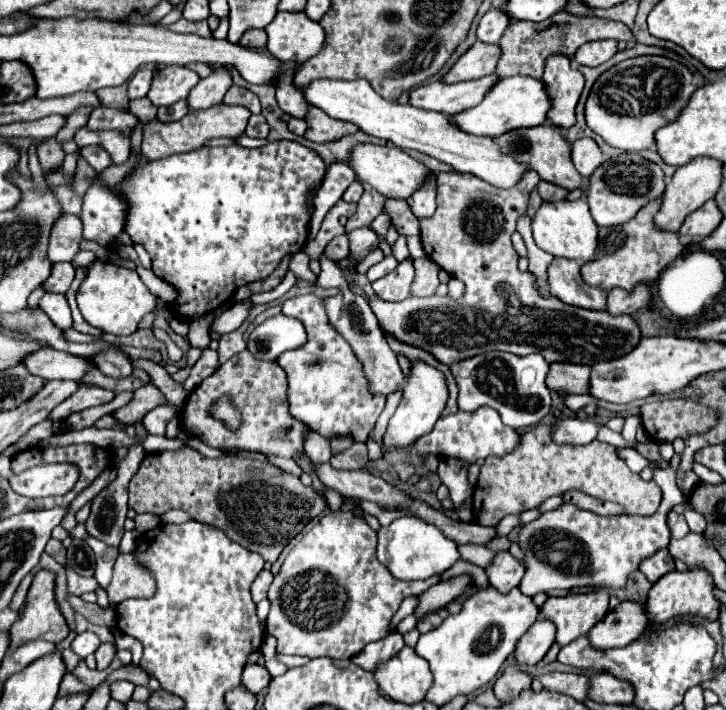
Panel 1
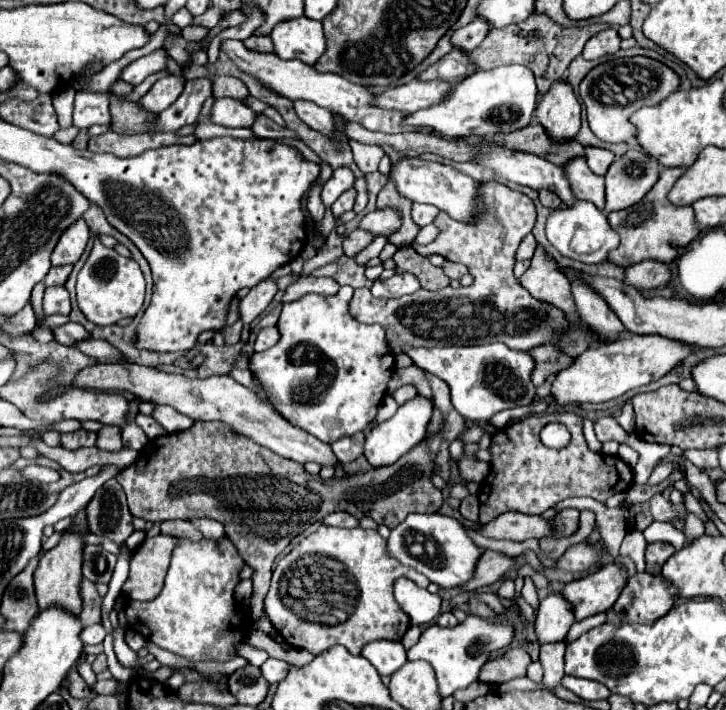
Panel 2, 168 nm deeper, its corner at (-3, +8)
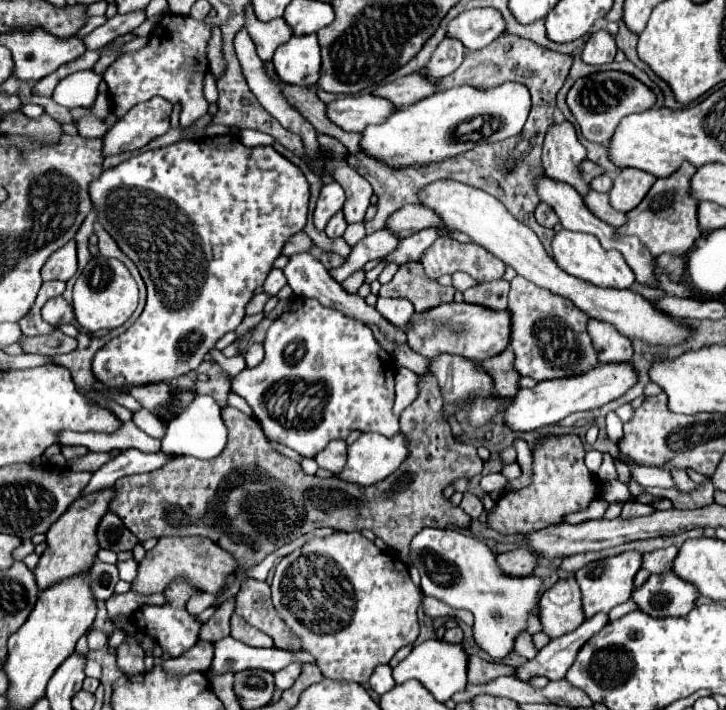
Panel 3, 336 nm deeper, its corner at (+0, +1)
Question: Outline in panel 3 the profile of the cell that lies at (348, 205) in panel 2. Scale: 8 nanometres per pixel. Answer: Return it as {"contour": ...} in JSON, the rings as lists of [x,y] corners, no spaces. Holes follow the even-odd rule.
{"contour":[[[338,213],[338,215],[334,215],[334,217],[328,221],[328,225],[326,225],[324,233],[326,233],[330,239],[338,239],[338,237],[342,237],[342,235],[344,235],[344,229],[346,229],[344,215],[342,215],[342,213]]]}

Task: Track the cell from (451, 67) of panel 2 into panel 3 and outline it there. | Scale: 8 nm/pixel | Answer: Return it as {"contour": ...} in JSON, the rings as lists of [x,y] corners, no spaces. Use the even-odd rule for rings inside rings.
{"contour":[[[412,73],[412,75],[406,75],[406,77],[398,77],[392,83],[378,85],[372,91],[372,95],[388,99],[394,105],[394,109],[400,109],[400,107],[416,103],[418,99],[432,95],[434,91],[436,91],[436,83],[424,79],[424,75]]]}

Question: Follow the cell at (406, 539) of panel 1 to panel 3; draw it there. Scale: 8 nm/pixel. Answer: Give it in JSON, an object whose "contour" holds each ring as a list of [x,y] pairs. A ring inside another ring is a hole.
{"contour":[[[422,529],[412,539],[410,561],[420,571],[424,595],[436,597],[454,609],[472,611],[474,641],[492,659],[508,657],[514,651],[516,637],[526,631],[528,617],[538,615],[542,577],[506,575],[496,561],[496,553],[486,543],[460,529]]]}

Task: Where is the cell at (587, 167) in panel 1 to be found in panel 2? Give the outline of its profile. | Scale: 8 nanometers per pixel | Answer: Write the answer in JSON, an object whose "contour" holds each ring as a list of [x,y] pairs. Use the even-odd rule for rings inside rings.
{"contour":[[[585,146],[585,158],[587,158],[589,168],[591,168],[595,174],[603,176],[603,174],[607,172],[607,168],[611,166],[611,162],[613,162],[613,158],[615,158],[615,154],[613,154],[613,152],[609,152],[609,150],[605,150],[605,148]]]}

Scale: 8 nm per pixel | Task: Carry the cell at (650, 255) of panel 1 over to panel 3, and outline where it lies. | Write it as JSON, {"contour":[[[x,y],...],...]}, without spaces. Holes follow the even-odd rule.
{"contour":[[[688,161],[682,163],[678,171],[674,171],[670,177],[656,179],[654,185],[650,187],[648,195],[642,199],[642,203],[628,213],[626,225],[618,227],[620,235],[636,235],[654,257],[662,253],[676,253],[676,255],[686,255],[696,239],[700,237],[698,229],[698,201],[690,195],[690,179],[696,173],[696,167]]]}

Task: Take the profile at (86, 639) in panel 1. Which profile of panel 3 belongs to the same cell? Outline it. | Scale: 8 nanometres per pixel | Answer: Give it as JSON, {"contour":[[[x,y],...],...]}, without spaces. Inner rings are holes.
{"contour":[[[98,629],[90,631],[90,635],[88,635],[88,647],[90,649],[102,649],[106,643],[108,643],[108,635],[106,633],[102,633]]]}

